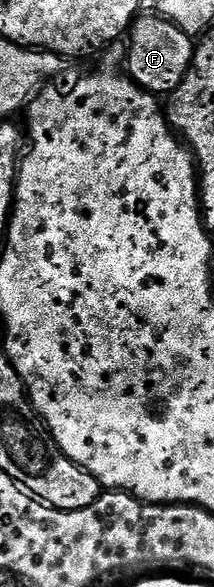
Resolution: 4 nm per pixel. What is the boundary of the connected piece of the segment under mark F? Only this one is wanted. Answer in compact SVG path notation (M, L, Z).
M137 16L133 21L130 36L126 41L126 73L148 93L170 95L180 86L190 67L194 41L186 31L179 29L174 22L165 17L144 16Z

